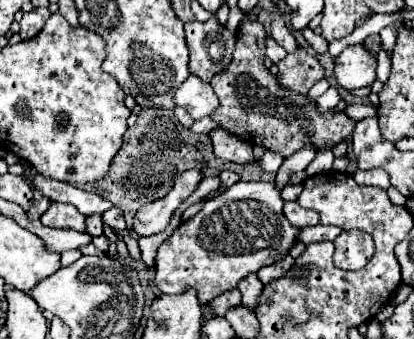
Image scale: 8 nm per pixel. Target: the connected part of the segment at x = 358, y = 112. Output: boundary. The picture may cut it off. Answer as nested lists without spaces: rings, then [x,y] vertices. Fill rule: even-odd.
[[[350,104],[346,108],[346,112],[350,114],[352,120],[362,120],[368,116],[378,116],[378,108],[374,108],[372,104]]]

